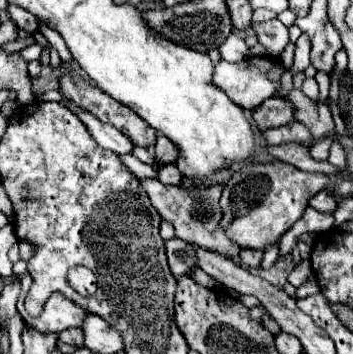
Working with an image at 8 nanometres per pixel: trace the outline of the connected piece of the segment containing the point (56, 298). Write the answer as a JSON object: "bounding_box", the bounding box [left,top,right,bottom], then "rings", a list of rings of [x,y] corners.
{"bounding_box":[18,273,88,333],"rings":[[[24,273],[22,275],[22,289],[20,289],[20,297],[18,297],[18,313],[22,315],[24,323],[28,323],[32,327],[38,327],[38,331],[42,331],[42,333],[50,333],[50,331],[60,333],[60,331],[70,329],[70,327],[82,327],[84,317],[88,315],[86,309],[82,309],[76,303],[68,301],[60,293],[54,293],[50,297],[50,301],[46,303],[44,313],[40,317],[30,317],[24,309],[24,297],[30,289],[30,283],[32,283],[30,273]]]}

